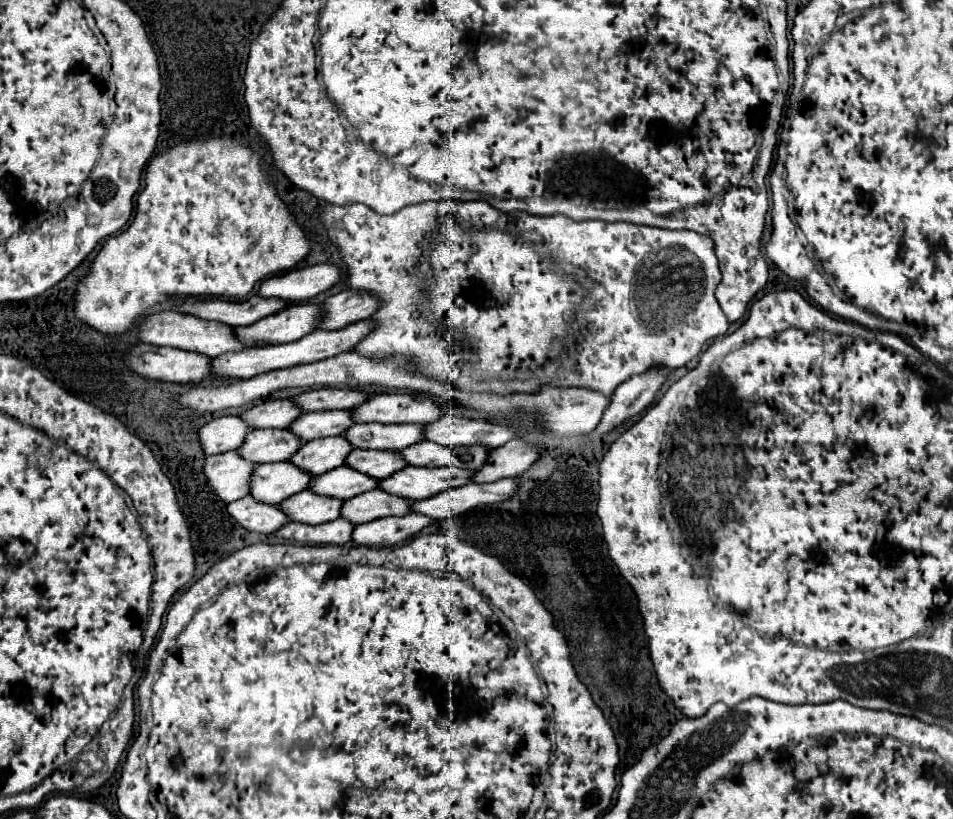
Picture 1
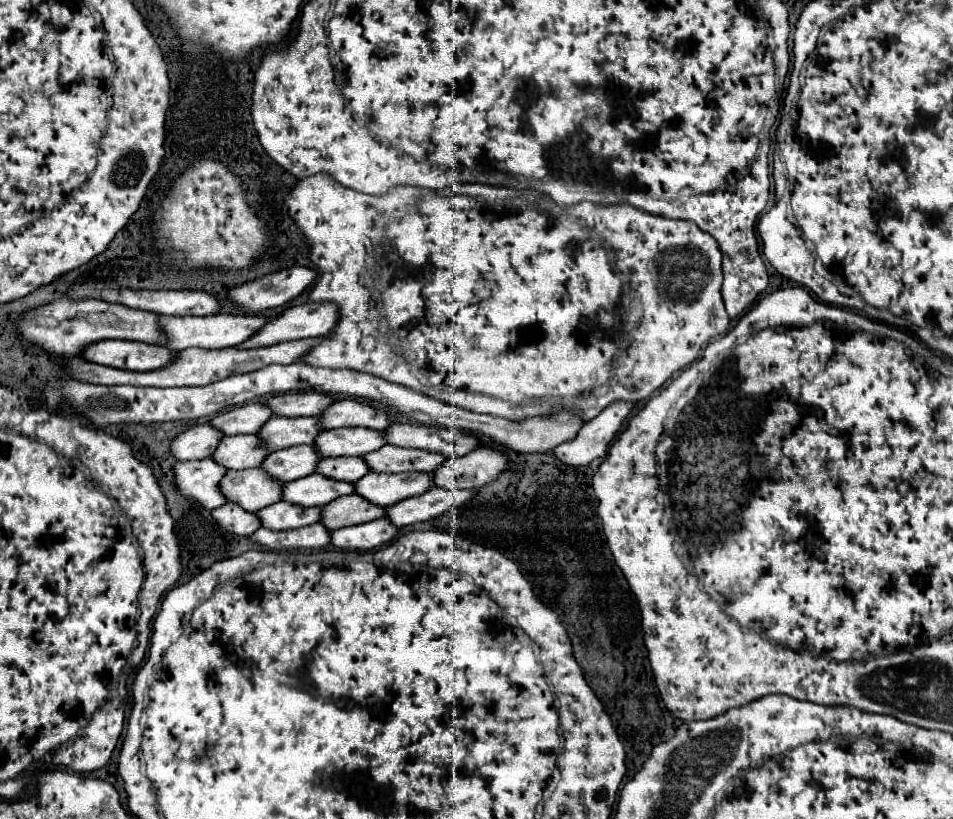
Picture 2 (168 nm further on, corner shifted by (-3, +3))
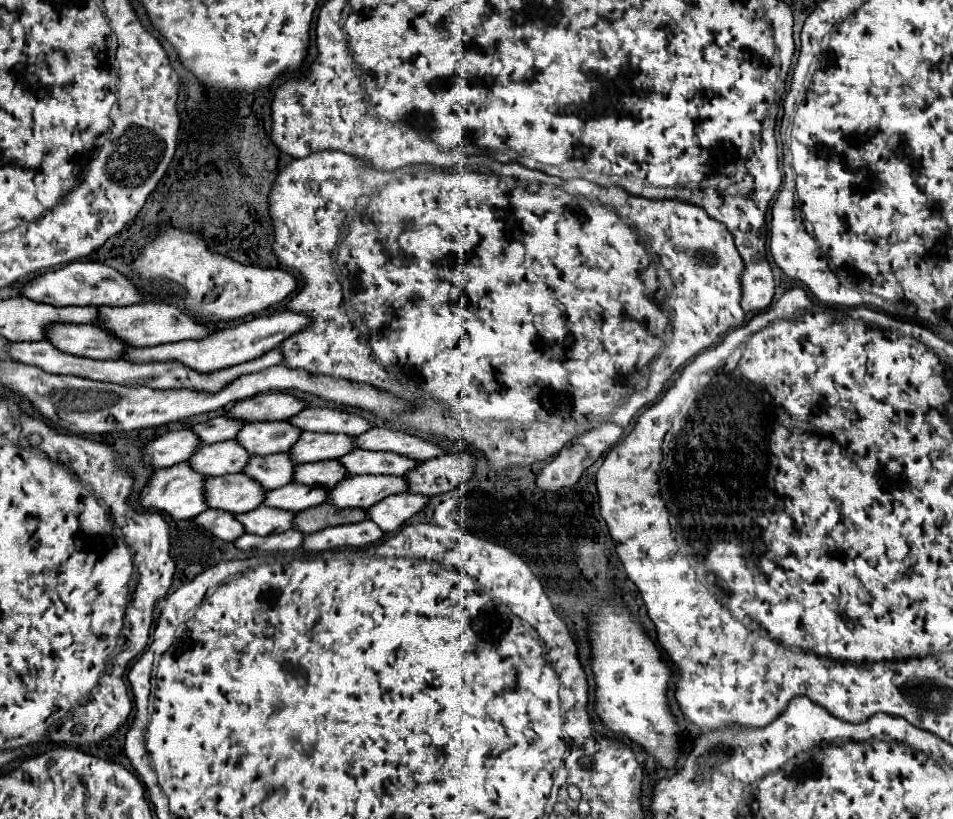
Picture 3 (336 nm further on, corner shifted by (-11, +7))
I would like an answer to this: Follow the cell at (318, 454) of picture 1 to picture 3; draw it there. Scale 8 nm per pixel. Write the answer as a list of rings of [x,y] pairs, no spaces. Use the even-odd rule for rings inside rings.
[[[288,453],[276,455],[254,455],[244,467],[244,473],[256,479],[264,489],[278,489],[292,481],[296,463]]]

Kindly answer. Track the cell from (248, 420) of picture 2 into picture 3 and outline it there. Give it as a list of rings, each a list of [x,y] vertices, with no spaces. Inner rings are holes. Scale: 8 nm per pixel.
[[[224,415],[192,425],[192,429],[198,433],[198,437],[202,439],[204,445],[234,439],[242,427],[244,427],[244,421],[232,419],[232,417],[224,417]]]

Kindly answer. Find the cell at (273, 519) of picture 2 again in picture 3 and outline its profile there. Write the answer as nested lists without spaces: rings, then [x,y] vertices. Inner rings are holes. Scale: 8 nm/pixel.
[[[258,507],[248,513],[236,515],[236,519],[244,525],[246,533],[256,535],[270,535],[270,533],[282,533],[294,527],[296,513],[286,513],[284,509],[272,509],[272,507]]]

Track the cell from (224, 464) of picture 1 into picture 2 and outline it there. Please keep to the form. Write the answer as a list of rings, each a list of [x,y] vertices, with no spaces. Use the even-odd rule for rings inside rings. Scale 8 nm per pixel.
[[[214,459],[184,461],[174,465],[174,485],[182,493],[182,497],[188,497],[200,507],[212,511],[226,503],[218,487],[220,477],[224,477],[224,473],[226,469]]]

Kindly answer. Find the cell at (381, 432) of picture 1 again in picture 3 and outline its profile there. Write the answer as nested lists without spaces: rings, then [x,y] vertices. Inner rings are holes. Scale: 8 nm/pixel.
[[[304,431],[300,441],[290,449],[294,463],[310,463],[324,459],[340,459],[356,449],[356,437],[344,433],[312,433]]]

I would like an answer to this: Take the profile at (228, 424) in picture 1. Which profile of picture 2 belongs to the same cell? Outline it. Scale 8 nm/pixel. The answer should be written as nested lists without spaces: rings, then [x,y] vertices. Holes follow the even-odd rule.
[[[208,423],[194,425],[174,437],[170,445],[170,453],[178,461],[192,461],[192,459],[206,459],[212,457],[214,449],[218,447],[222,439],[222,433],[216,433],[216,429]]]

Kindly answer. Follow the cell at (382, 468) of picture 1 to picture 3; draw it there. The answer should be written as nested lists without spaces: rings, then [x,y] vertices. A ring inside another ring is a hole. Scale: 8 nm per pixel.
[[[338,459],[298,465],[294,471],[294,481],[312,485],[312,487],[324,487],[324,489],[332,489],[346,477],[348,477],[348,471]]]

